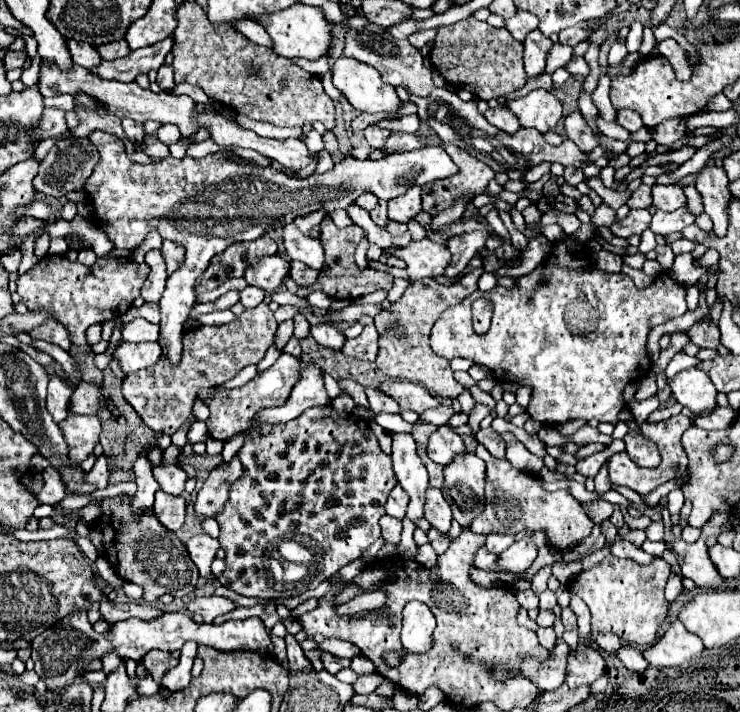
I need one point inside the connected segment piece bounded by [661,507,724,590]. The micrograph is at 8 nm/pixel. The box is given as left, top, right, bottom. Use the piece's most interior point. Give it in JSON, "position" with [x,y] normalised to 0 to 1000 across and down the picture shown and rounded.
{"position":[939,794]}

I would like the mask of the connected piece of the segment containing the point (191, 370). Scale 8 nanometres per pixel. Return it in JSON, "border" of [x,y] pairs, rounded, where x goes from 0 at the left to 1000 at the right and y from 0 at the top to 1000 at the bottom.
{"border":[[[354,424],[346,433],[330,435],[311,455],[265,458],[254,466],[249,463],[243,511],[230,511],[227,503],[219,500],[208,514],[173,525],[165,537],[165,556],[203,604],[232,612],[259,579],[259,570],[254,570],[254,556],[265,559],[273,545],[295,542],[316,531],[330,514],[349,511],[368,486],[373,461],[376,452],[370,438]]]}

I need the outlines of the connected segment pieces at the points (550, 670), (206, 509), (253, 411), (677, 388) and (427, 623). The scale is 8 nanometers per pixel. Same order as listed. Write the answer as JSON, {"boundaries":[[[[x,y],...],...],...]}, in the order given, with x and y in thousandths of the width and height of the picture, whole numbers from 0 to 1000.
{"boundaries":[[[[754,896],[738,927],[708,921],[703,927],[700,944],[724,961],[724,966],[732,972],[751,969],[757,961],[762,961],[765,952],[765,916],[770,916],[770,907]]],[[[319,643],[311,652],[292,654],[276,677],[276,685],[268,691],[262,711],[265,725],[292,725],[305,705],[311,680],[322,674],[322,669],[327,669],[327,652],[322,652]]],[[[381,494],[376,508],[368,517],[357,520],[354,525],[349,525],[343,534],[338,534],[327,545],[319,545],[319,548],[292,548],[292,551],[273,548],[270,559],[278,562],[281,573],[284,573],[284,587],[278,590],[284,615],[305,621],[314,612],[332,607],[341,598],[341,590],[346,587],[349,576],[381,570],[386,565],[386,559],[392,556],[392,548],[395,548],[395,542],[400,539],[403,531],[405,531],[405,506],[392,500],[392,497],[386,497],[386,494]]],[[[930,517],[916,522],[911,531],[903,531],[903,542],[914,565],[927,570],[932,579],[951,579],[968,570],[968,545],[954,528],[954,522],[943,522],[941,517]]],[[[551,846],[546,854],[543,916],[578,916],[584,910],[584,888],[589,868],[570,846]]]]}

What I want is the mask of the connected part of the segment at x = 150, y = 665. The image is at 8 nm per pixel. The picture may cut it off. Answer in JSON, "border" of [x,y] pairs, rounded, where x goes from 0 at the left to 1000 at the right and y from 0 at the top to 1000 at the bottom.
{"border":[[[200,916],[192,924],[192,935],[205,947],[205,952],[216,961],[219,949],[227,938],[235,938],[241,933],[241,927],[230,919],[230,916]]]}

